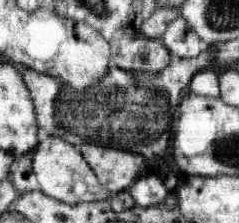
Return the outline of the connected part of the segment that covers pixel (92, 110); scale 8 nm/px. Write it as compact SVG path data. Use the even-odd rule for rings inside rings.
M211 46L193 58L170 55L169 64L159 72L128 71L109 66L95 85L75 90L57 75L39 73L20 67L24 84L30 92L36 112L36 123L42 136L58 137L73 147L101 145L107 149L141 155L150 164L157 164L169 154L169 140L174 137L173 123L178 120L181 92L199 70L210 67L214 57Z

